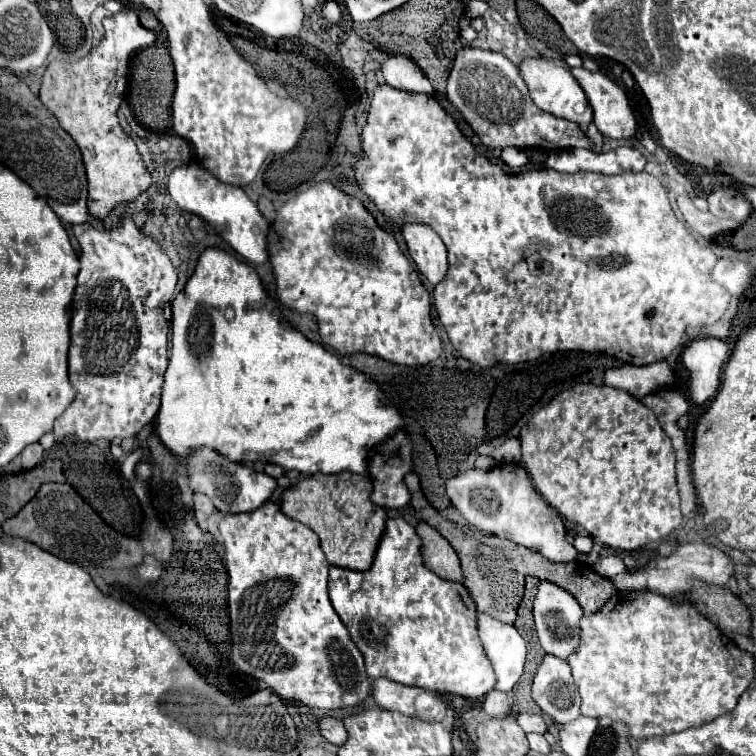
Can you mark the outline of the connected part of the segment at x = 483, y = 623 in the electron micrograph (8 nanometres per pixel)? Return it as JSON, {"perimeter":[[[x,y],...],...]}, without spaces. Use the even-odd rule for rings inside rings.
{"perimeter":[[[478,614],[478,632],[496,674],[496,690],[512,690],[524,672],[524,638],[514,626],[502,624],[488,614]]]}

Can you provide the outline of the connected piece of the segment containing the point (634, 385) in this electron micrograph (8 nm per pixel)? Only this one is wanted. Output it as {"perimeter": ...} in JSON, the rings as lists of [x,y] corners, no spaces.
{"perimeter":[[[666,360],[646,364],[646,366],[624,364],[620,368],[610,368],[604,376],[606,386],[626,390],[640,400],[656,390],[672,386],[674,382],[676,382],[674,372]]]}

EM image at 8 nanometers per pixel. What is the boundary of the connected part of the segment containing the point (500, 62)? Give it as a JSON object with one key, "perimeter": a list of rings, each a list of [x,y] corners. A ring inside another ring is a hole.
{"perimeter":[[[470,46],[458,50],[446,82],[446,96],[488,148],[592,148],[592,142],[578,124],[556,118],[534,106],[518,74],[518,66],[502,54]]]}

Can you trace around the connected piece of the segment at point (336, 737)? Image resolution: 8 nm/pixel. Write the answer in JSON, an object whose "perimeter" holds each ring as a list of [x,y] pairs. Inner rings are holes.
{"perimeter":[[[324,716],[324,718],[320,720],[318,728],[320,728],[320,734],[322,734],[328,742],[332,742],[332,744],[336,744],[336,746],[344,744],[344,740],[348,738],[346,728],[344,728],[344,724],[342,724],[342,720],[340,720],[340,718]]]}

